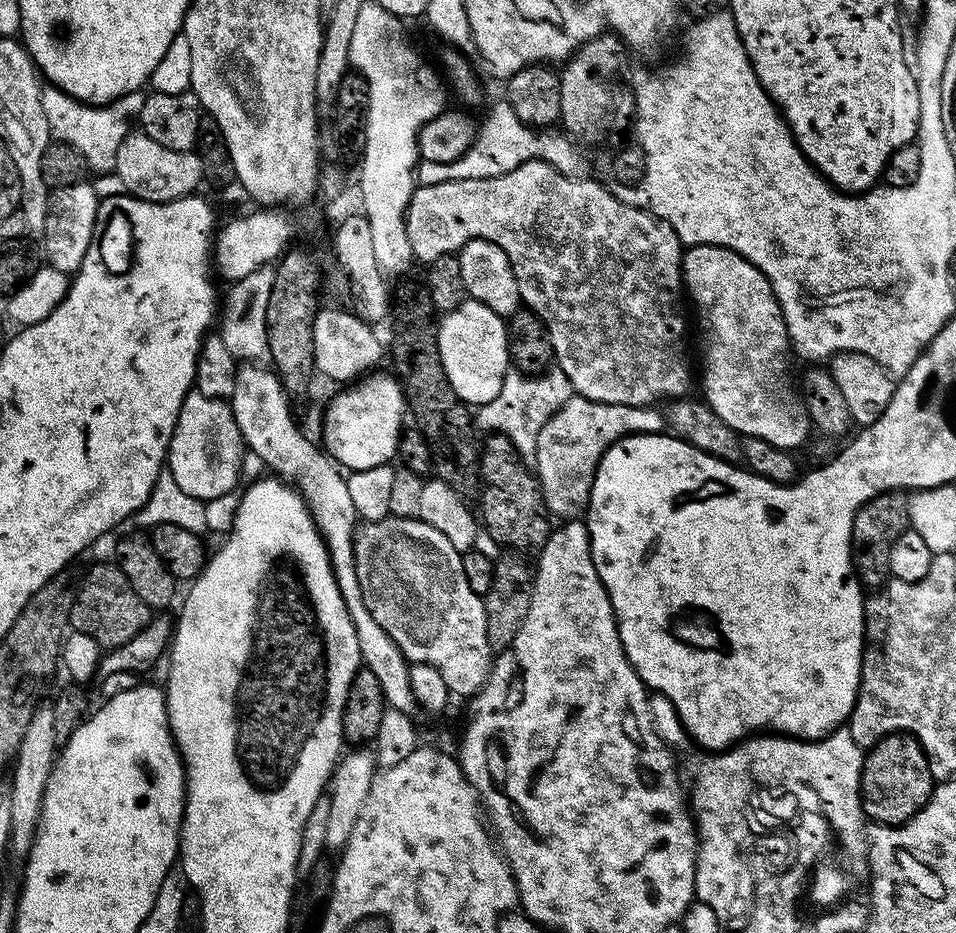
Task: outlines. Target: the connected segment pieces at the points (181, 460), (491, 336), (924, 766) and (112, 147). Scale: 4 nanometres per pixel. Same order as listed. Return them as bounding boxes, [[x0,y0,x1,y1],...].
[[166,390,246,502],[437,298,510,408],[860,732,933,826],[40,83,145,173]]

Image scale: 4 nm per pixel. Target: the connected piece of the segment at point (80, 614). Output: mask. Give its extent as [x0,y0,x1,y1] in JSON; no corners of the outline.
[68,563,149,650]

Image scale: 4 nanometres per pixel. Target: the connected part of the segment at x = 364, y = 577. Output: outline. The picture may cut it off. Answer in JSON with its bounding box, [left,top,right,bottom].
[354,514,494,698]

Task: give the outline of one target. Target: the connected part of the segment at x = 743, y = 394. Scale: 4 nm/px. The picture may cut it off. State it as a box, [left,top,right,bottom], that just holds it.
[682,244,810,450]

